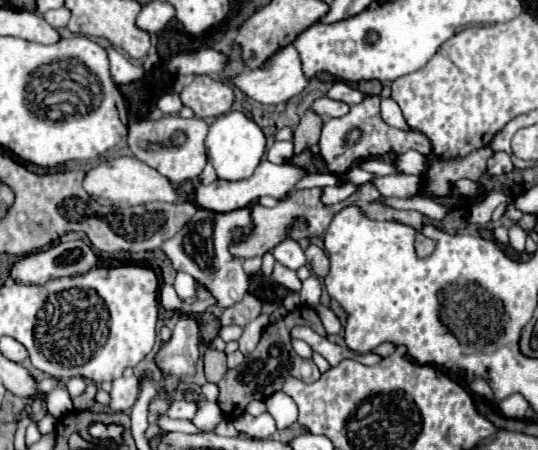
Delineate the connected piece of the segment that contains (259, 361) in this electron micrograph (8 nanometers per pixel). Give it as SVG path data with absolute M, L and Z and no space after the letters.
M311 307L295 309L295 311L287 313L281 321L269 325L265 329L265 333L261 335L261 341L255 347L255 351L237 369L231 369L223 377L223 381L219 381L221 393L219 393L217 403L219 403L219 407L221 407L221 411L223 411L223 415L227 419L235 419L237 415L241 415L251 401L255 401L255 399L263 401L263 399L271 397L273 393L281 391L281 385L289 375L293 375L293 377L297 377L297 379L301 379L305 383L313 383L313 381L317 381L321 377L321 373L319 373L319 369L317 369L317 365L313 361L301 359L291 349L291 335L289 333L291 333L291 327L295 327L295 325L307 325L307 327L311 327L315 331L323 329L321 319L319 319L315 309L311 309Z

